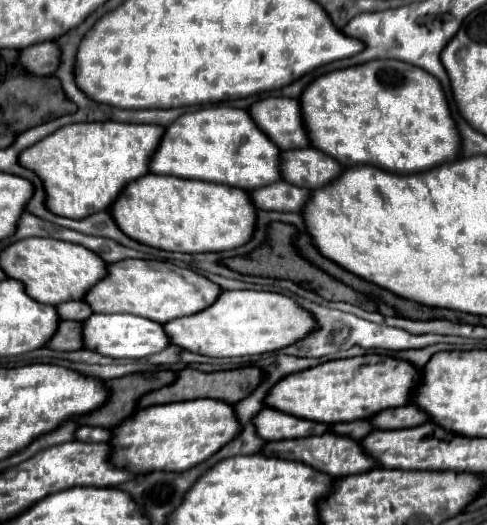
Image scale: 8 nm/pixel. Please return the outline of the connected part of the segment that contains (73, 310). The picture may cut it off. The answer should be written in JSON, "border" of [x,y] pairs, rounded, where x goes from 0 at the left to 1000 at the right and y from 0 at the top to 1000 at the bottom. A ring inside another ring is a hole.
{"border":[[[140,573],[140,577],[123,577],[115,585],[119,600],[127,608],[156,608],[156,611],[177,611],[189,600],[189,589],[177,573]]]}

